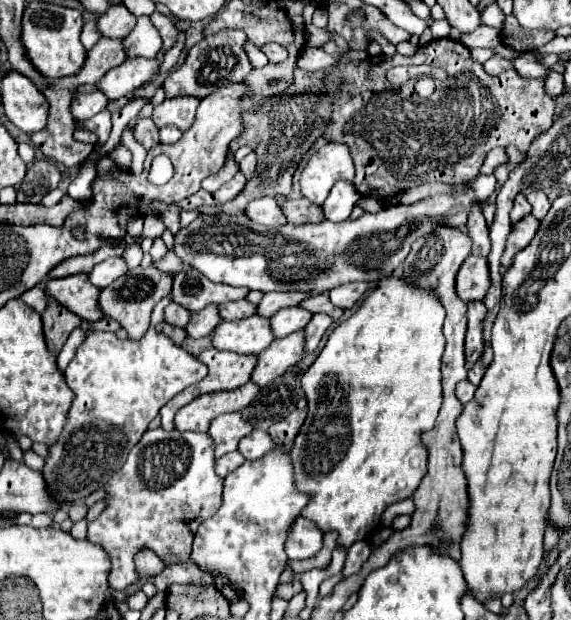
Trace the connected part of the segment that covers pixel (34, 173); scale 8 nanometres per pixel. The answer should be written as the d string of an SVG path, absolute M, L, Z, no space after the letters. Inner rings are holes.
M38 159L34 165L28 169L24 181L16 185L18 193L18 203L38 203L42 197L58 187L60 181L60 171L50 159Z

